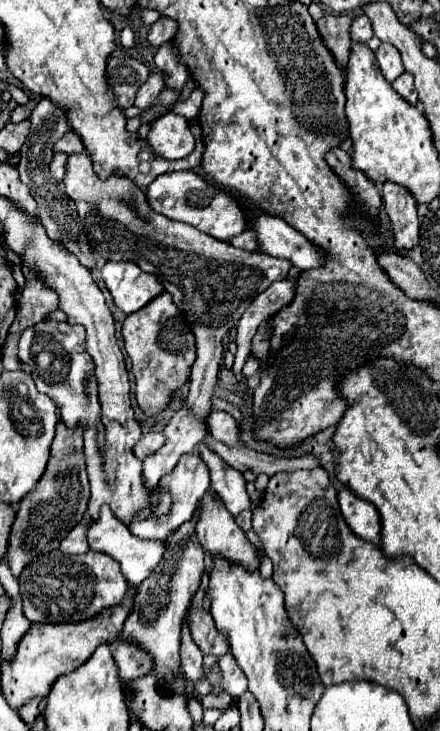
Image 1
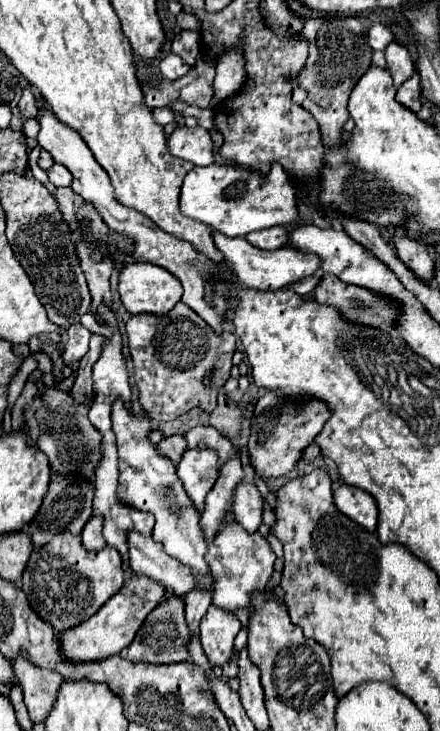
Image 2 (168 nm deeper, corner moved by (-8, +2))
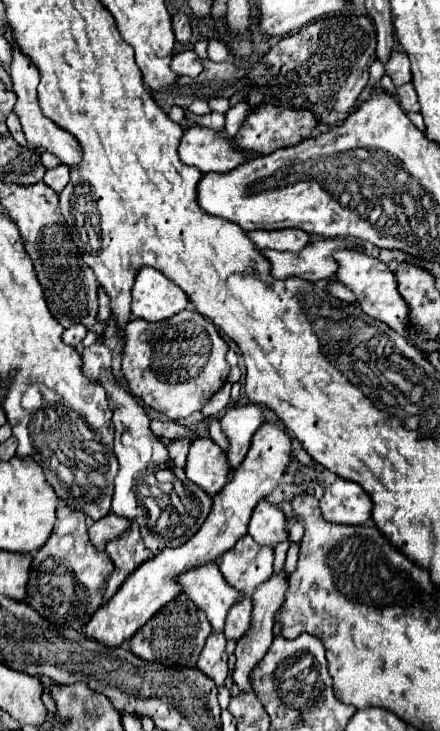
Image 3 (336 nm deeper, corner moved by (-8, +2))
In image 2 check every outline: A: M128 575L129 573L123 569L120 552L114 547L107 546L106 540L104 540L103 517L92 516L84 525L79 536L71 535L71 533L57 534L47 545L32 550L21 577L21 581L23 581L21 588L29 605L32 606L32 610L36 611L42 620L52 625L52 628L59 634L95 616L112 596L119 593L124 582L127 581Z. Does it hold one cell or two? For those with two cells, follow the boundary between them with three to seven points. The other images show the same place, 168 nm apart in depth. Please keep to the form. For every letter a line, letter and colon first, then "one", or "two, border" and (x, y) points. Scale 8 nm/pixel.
A: two, border (79, 535), (81, 544), (88, 550), (101, 549), (106, 546)

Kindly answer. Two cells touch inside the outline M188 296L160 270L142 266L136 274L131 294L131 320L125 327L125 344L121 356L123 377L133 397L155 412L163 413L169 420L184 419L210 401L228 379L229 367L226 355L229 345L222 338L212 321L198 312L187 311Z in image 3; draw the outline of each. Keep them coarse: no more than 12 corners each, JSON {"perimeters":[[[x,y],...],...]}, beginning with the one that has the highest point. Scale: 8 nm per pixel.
{"perimeters":[[[142,266],[131,316],[165,321],[188,296],[160,270]],[[195,311],[131,318],[133,397],[169,420],[228,379],[229,345]]]}

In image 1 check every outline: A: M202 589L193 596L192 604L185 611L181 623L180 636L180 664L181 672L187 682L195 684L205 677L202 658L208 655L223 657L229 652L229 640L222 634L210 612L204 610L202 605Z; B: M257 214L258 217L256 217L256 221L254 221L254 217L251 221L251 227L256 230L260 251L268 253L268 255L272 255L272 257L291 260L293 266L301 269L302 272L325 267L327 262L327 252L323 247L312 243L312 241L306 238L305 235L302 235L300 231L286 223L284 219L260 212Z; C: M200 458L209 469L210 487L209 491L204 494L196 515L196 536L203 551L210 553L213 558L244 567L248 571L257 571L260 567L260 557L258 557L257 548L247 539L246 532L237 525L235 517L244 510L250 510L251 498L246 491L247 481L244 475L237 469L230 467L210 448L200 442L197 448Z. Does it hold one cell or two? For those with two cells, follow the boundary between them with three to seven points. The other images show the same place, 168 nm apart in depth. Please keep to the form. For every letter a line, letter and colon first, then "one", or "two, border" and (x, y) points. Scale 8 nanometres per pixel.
A: two, border (190, 605), (188, 629), (191, 639), (204, 655)
B: one
C: two, border (209, 490), (220, 499), (223, 506), (234, 518)

